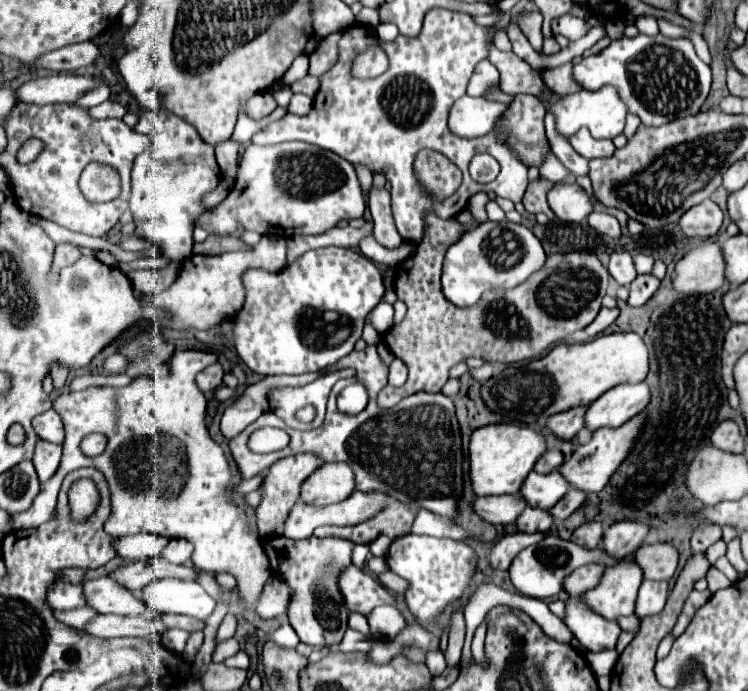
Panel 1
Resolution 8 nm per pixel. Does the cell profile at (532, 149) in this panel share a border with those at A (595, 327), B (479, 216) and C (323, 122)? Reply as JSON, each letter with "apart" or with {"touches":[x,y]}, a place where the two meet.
{"A":"apart","B":"apart","C":{"touches":[511,144]}}

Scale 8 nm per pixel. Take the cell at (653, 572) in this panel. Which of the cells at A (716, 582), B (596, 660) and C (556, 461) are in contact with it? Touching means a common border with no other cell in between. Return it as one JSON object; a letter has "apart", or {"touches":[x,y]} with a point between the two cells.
{"A":"apart","B":"apart","C":"apart"}

